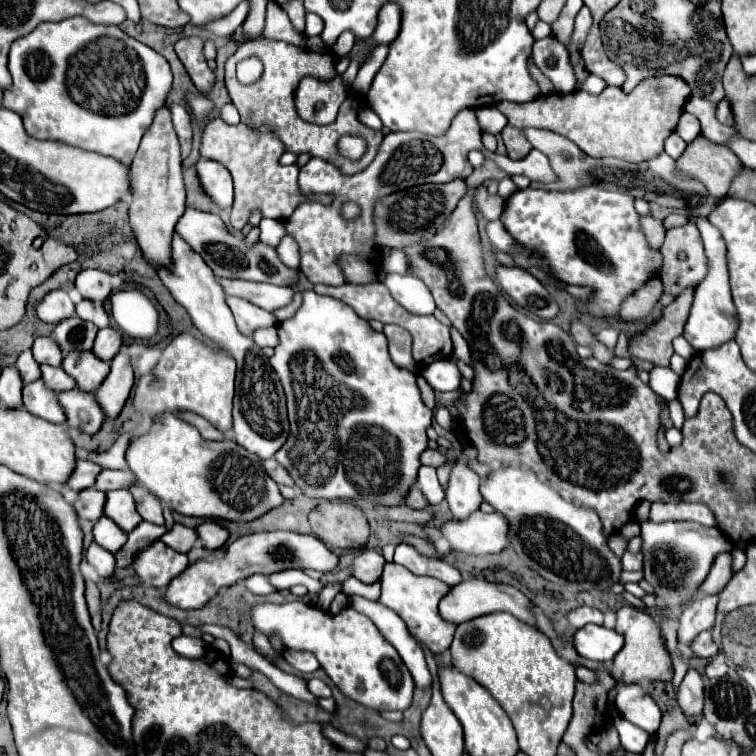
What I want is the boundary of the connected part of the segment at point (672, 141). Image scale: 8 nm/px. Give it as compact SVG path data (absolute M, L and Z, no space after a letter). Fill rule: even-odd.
M673 133L671 137L665 139L665 153L669 153L673 159L677 159L685 151L685 147L687 147L687 143L677 133Z

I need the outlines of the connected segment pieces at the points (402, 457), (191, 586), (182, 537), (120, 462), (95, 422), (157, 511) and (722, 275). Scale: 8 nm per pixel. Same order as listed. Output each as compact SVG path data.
M305 291L303 293L303 305L297 309L297 313L291 319L279 323L277 331L279 331L279 345L275 347L275 355L271 357L271 367L277 371L277 375L281 379L281 385L285 389L285 395L287 395L291 433L289 433L287 441L283 443L283 447L275 453L275 459L289 471L289 475L295 479L295 483L301 487L301 491L307 497L347 499L347 501L349 499L351 501L363 499L363 501L367 501L371 505L401 505L403 495L407 495L409 487L417 479L417 469L421 467L419 455L423 453L423 449L427 449L425 429L433 423L433 411L425 407L425 403L423 403L423 399L419 395L419 387L415 383L415 373L409 371L409 369L397 367L389 357L387 337L383 333L375 331L349 305L345 305L343 301L339 301L335 297L325 297L325 295L317 295L315 291Z
M271 531L271 533L253 533L239 537L233 541L221 559L213 561L197 561L189 565L183 575L171 581L167 587L165 599L181 609L197 609L203 607L221 587L233 585L241 579L247 579L255 573L271 575L285 569L315 569L315 571L331 571L339 563L339 555L333 553L321 539L315 535L301 535L291 531Z
M175 523L175 527L161 537L163 543L167 543L169 547L173 547L179 553L187 553L195 545L197 539L199 539L199 535L195 535L195 529L179 525L179 523Z
M123 433L109 451L103 451L103 453L97 453L97 451L89 451L85 459L101 465L101 467L107 467L107 469L127 469L127 461L125 461L125 451L127 451L127 445L131 441L133 433Z
M79 389L63 391L63 393L59 393L59 403L65 409L69 425L75 425L89 435L93 435L101 429L105 415L95 399L95 393L87 393L87 391L79 391Z
M133 483L129 487L129 491L135 497L137 503L137 511L143 517L143 521L155 523L155 525L163 525L163 509L161 509L161 501L155 499L155 495L151 495L151 491L147 491L143 485Z
M695 215L693 221L695 221L695 225L697 225L701 237L703 237L703 243L705 243L705 253L707 253L707 259L709 259L709 273L707 273L705 281L701 281L695 289L695 299L693 299L691 315L689 315L689 321L685 325L683 337L693 345L695 351L705 351L705 349L713 349L713 347L719 347L719 345L731 341L735 337L737 329L739 329L739 319L737 319L735 303L731 299L723 237L721 237L719 229L709 223L707 217Z

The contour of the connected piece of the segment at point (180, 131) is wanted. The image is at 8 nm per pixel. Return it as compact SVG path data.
M175 103L171 107L171 113L173 113L173 125L175 125L175 131L179 135L179 141L181 141L181 155L183 159L191 153L191 143L193 143L193 129L191 129L191 115L189 111Z

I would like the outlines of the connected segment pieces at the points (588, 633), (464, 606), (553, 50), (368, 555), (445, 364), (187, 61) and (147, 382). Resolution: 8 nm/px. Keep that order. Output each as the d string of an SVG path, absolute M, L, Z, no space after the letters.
M585 625L575 633L575 651L583 659L591 661L613 661L623 647L623 637L615 629L603 625Z
M485 579L461 581L459 585L451 587L449 595L445 595L439 603L441 617L445 621L453 623L453 625L459 625L459 623L465 623L469 619L475 619L475 617L481 617L481 615L487 615L487 613L495 613L495 611L507 611L507 613L515 615L517 619L523 619L523 621L533 625L535 619L533 619L531 607L533 607L533 603L519 589L515 589L511 585L503 585L503 583L491 583L491 581L485 581Z
M545 37L533 45L535 65L555 85L557 93L571 93L575 79L569 61L569 51L555 37Z
M373 549L360 552L353 561L353 575L365 584L380 579L386 561L382 554Z
M441 359L441 361L427 365L421 371L421 375L427 379L427 383L435 391L455 391L455 389L459 389L461 373L451 359Z
M183 37L175 43L175 53L191 75L195 87L201 93L207 93L215 83L215 73L209 69L207 59L203 55L203 39L201 37Z
M189 333L177 335L165 349L157 367L139 379L135 387L133 405L137 411L149 417L157 417L163 411L193 411L205 417L219 431L227 431L233 425L231 403L235 393L235 359L225 351L205 345Z

